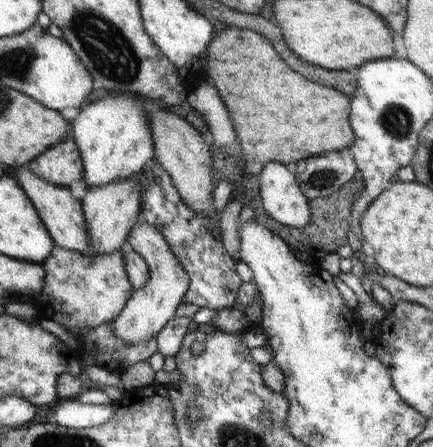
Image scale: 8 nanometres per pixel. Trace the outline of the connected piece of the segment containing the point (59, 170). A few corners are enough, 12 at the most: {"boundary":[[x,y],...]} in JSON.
{"boundary":[[71,135],[29,162],[49,182],[66,187],[84,177]]}

